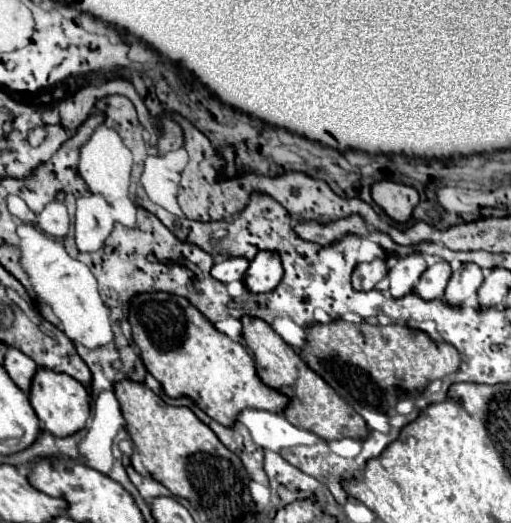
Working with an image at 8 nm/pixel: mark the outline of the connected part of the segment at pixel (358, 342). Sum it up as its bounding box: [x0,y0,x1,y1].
[299,319,461,415]

